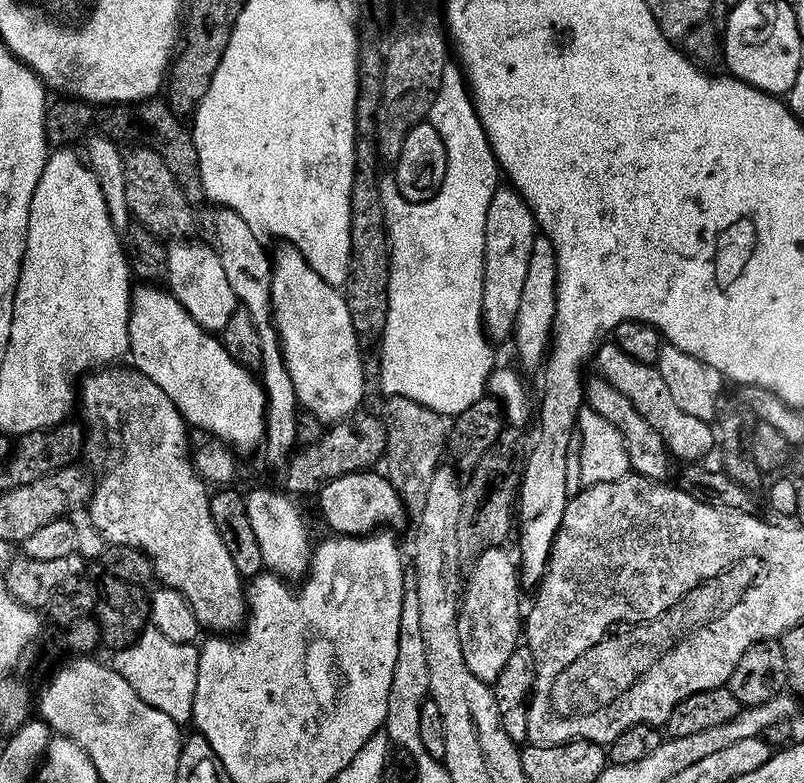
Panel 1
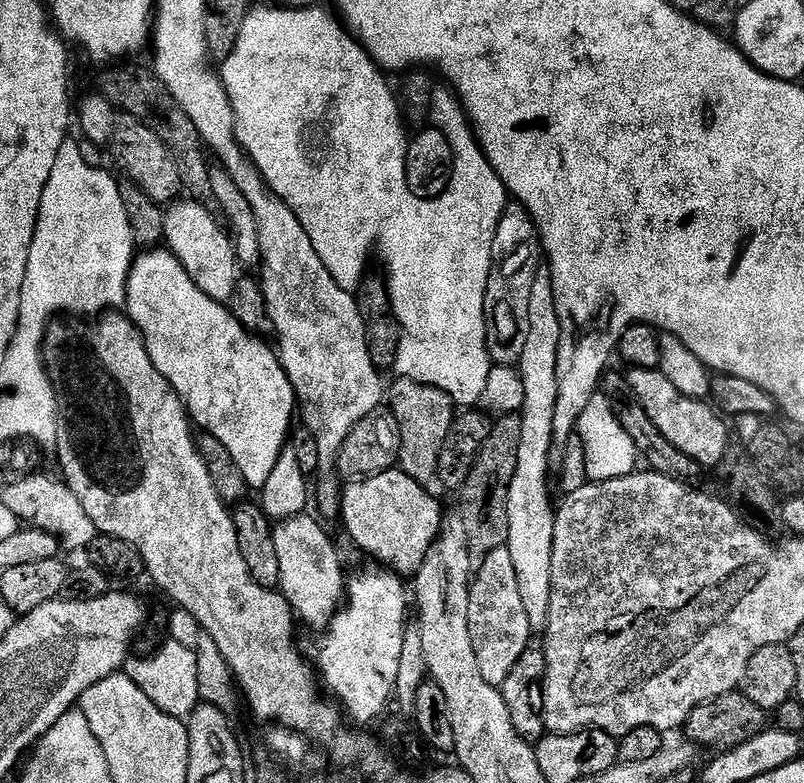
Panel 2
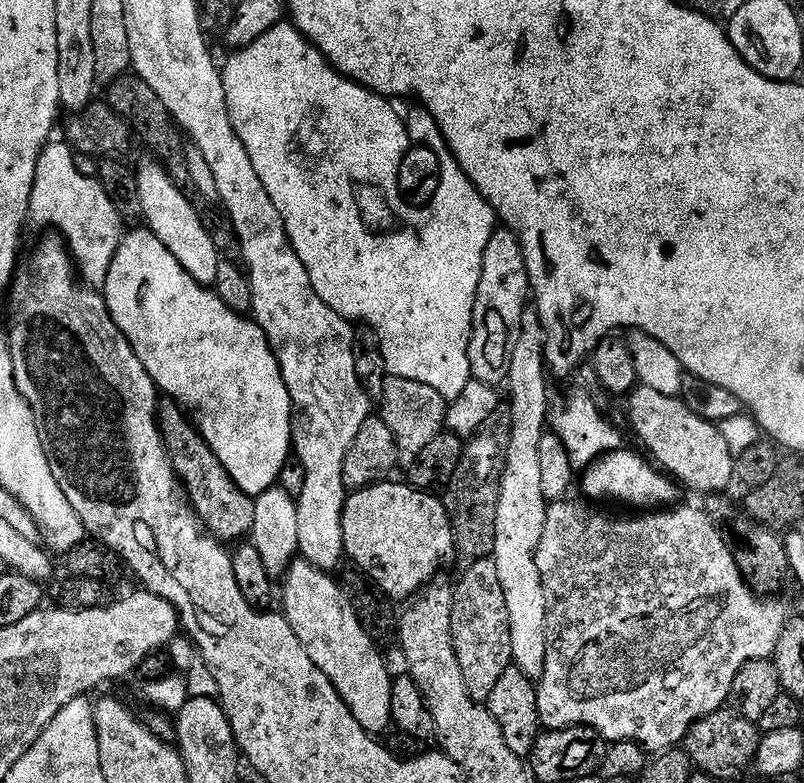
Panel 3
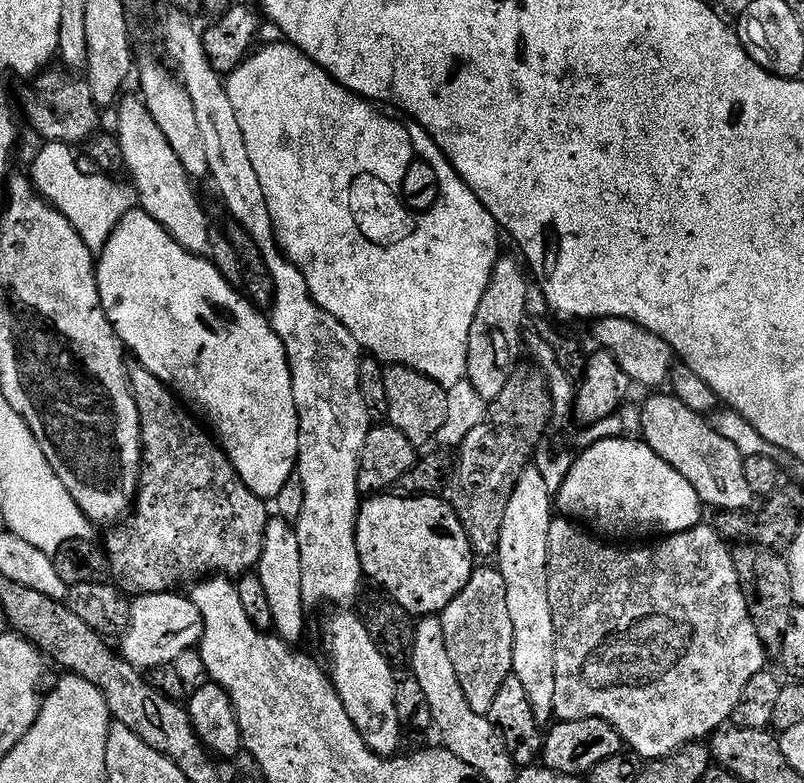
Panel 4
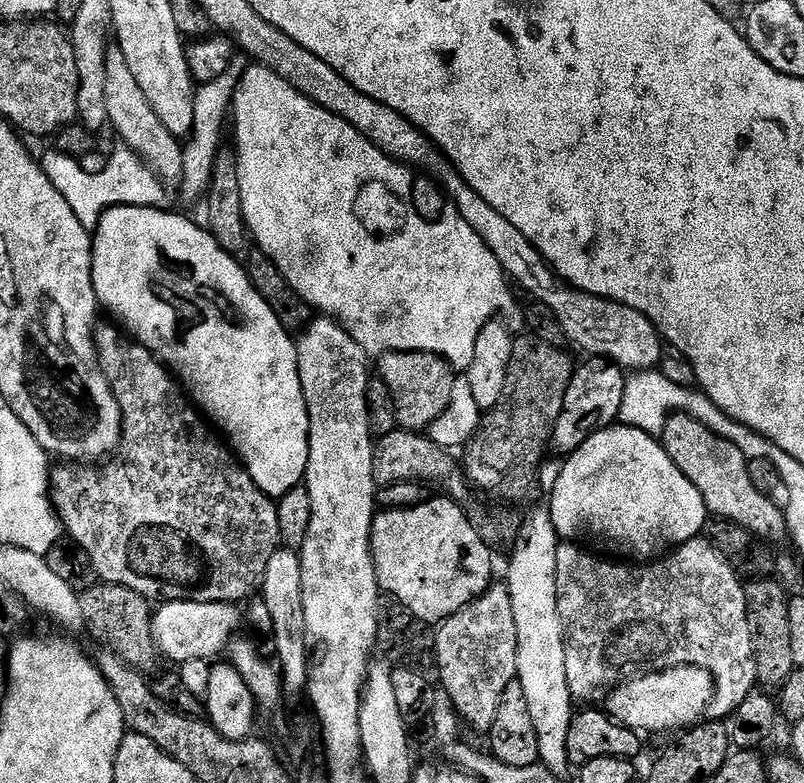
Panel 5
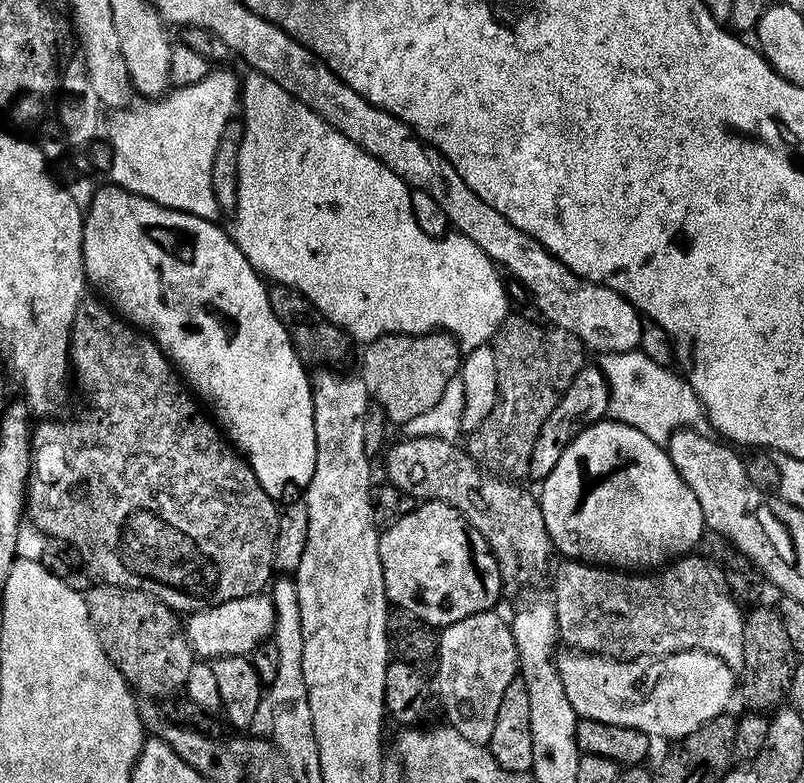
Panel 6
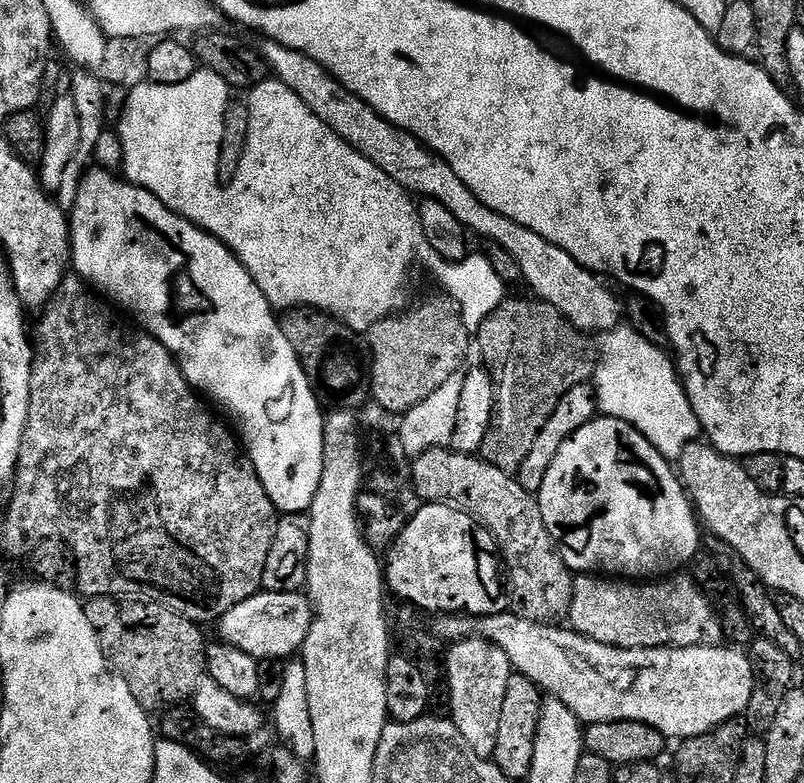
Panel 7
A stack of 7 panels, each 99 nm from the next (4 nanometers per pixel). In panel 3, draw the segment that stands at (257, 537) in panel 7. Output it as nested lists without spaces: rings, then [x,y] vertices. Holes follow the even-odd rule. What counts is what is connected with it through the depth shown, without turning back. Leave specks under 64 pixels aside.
[[[161,399],[158,404],[158,419],[172,469],[176,472],[179,483],[188,497],[188,503],[200,517],[201,524],[221,542],[240,540],[243,536],[244,539],[251,537],[255,499],[247,496],[236,485],[234,478],[230,478],[226,466],[218,462],[214,450],[210,450],[195,423],[186,415],[185,409],[171,399]]]

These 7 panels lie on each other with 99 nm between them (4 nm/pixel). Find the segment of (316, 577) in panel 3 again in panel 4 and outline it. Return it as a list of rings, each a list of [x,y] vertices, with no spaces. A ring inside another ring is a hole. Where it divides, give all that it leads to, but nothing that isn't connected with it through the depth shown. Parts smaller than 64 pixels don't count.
[[[352,610],[333,611],[336,613],[324,624],[324,652],[328,655],[330,679],[346,706],[346,714],[350,714],[350,722],[362,734],[362,742],[379,756],[392,758],[401,751],[402,733],[398,706],[394,706],[396,672],[378,646],[374,646],[374,638],[370,638],[359,615],[348,611]]]

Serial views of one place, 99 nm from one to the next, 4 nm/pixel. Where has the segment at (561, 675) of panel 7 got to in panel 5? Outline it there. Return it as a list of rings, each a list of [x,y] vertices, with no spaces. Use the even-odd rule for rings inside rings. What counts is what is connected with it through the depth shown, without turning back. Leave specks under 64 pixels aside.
[[[683,664],[680,668],[665,668],[663,672],[641,674],[615,685],[607,693],[606,711],[619,724],[625,724],[641,734],[679,733],[693,727],[707,713],[708,703],[714,698],[715,691],[716,682],[709,672]]]

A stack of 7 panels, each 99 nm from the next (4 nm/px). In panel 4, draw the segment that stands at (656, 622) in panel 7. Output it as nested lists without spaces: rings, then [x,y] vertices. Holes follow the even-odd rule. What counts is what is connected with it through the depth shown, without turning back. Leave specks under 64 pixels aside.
[[[568,518],[553,519],[550,526],[548,593],[556,631],[555,719],[581,721],[596,717],[610,722],[610,726],[618,730],[621,741],[644,762],[660,760],[687,744],[707,741],[731,721],[732,711],[738,706],[738,698],[742,698],[746,682],[766,668],[766,653],[748,613],[748,603],[739,586],[729,545],[708,522],[665,536],[653,543],[656,544],[653,548],[615,548],[612,545],[615,543],[587,534],[592,535]],[[678,620],[692,622],[696,642],[686,660],[670,672],[670,680],[676,682],[656,682],[646,688],[632,688],[634,678],[648,678],[642,662],[648,652],[648,634],[666,634],[672,630],[672,622]],[[590,648],[594,648],[594,670],[590,662],[586,664],[584,660]]]

